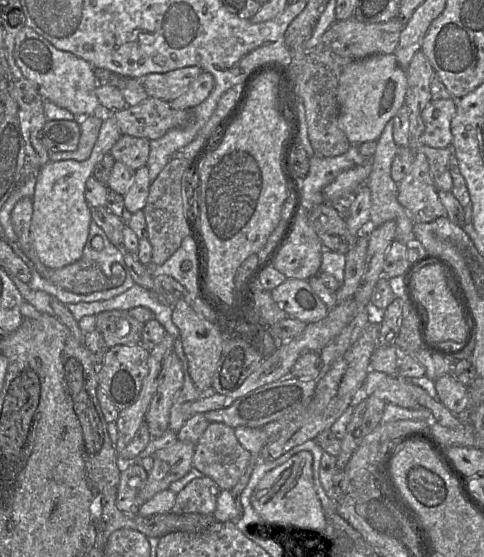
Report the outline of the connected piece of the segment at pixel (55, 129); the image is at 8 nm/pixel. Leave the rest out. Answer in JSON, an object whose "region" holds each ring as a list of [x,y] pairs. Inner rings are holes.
{"region":[[[79,120],[47,121],[42,130],[42,142],[48,152],[75,151],[80,139]]]}

